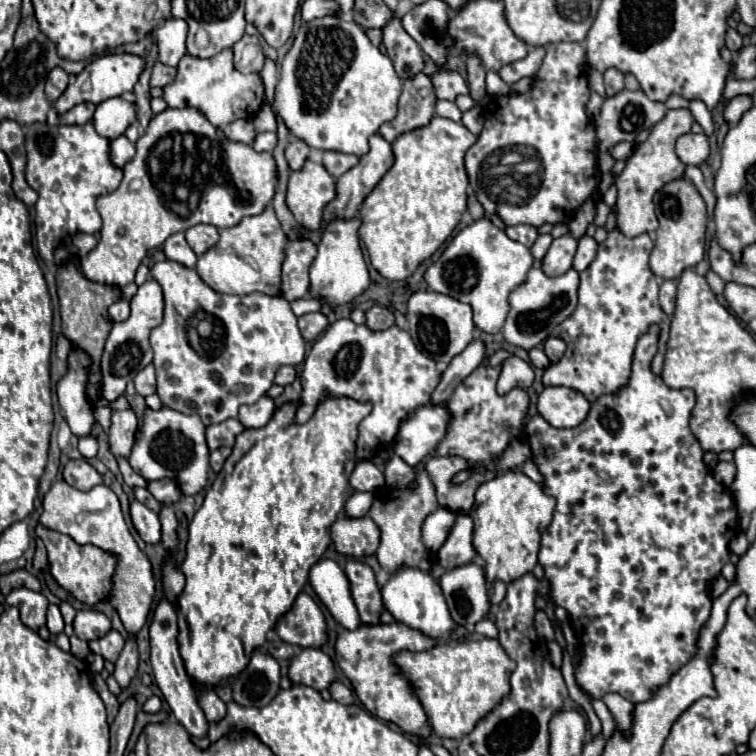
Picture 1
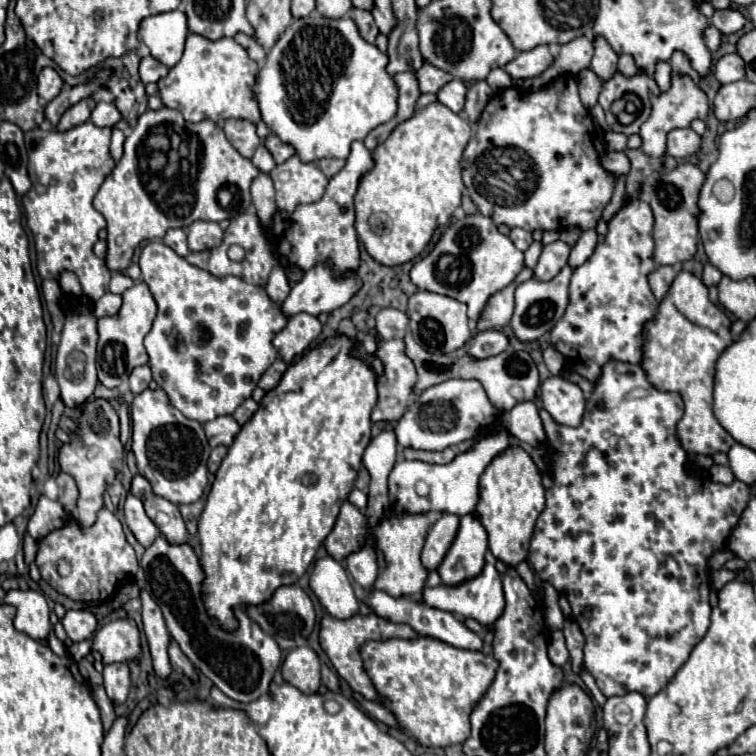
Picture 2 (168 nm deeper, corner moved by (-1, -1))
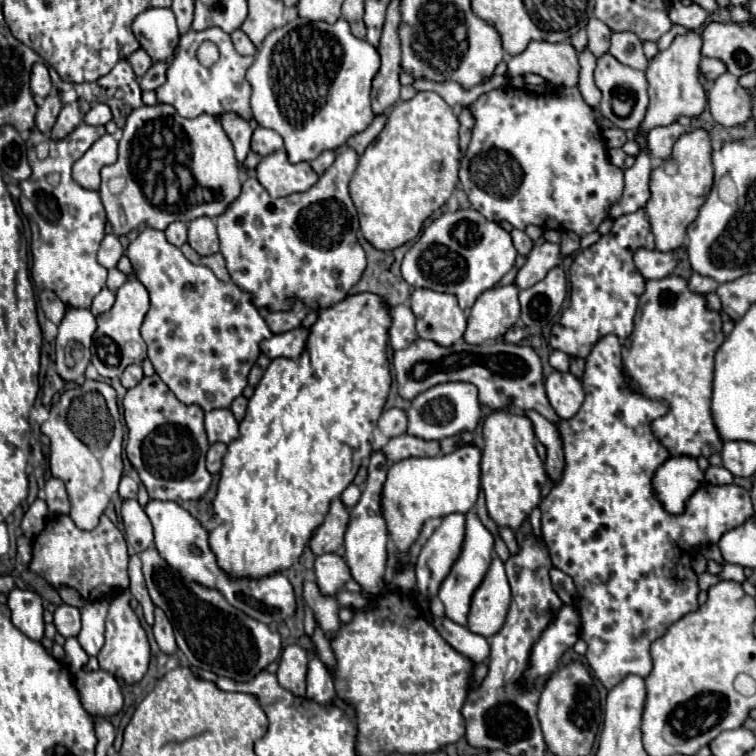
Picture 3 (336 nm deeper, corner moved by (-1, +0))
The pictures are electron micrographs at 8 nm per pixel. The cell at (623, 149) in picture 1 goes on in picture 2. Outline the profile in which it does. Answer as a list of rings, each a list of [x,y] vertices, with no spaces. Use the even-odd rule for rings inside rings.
[[[607,133],[605,135],[605,139],[607,139],[607,149],[609,151],[625,151],[627,149],[627,135],[623,135],[623,133]]]

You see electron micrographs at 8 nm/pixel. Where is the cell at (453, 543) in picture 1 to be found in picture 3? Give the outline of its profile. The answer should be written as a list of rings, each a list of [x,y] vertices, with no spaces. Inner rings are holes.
[[[467,512],[465,518],[467,518],[467,524],[465,524],[465,542],[463,542],[461,554],[455,560],[455,564],[451,566],[451,572],[441,582],[441,588],[439,588],[439,598],[445,604],[447,618],[451,618],[451,620],[455,620],[457,624],[463,624],[463,626],[467,624],[467,612],[469,612],[471,594],[481,584],[481,580],[483,580],[483,576],[485,576],[485,572],[487,572],[487,568],[491,564],[491,552],[493,552],[493,536],[481,524],[479,516],[475,512]]]

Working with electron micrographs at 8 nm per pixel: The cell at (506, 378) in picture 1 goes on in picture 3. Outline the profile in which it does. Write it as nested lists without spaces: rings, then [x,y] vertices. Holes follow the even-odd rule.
[[[417,338],[411,346],[395,350],[393,366],[399,394],[405,400],[413,400],[417,394],[443,382],[471,382],[479,388],[481,404],[487,404],[493,410],[537,410],[553,424],[561,420],[545,396],[541,360],[529,346],[507,344],[501,340],[487,340],[475,346],[467,344],[465,340],[459,340],[453,346],[443,348],[431,340]]]

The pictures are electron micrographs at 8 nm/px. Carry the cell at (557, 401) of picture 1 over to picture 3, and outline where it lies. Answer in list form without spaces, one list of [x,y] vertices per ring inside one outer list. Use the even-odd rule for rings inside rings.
[[[551,372],[545,380],[545,392],[553,410],[563,420],[575,416],[585,400],[581,382],[569,372]]]

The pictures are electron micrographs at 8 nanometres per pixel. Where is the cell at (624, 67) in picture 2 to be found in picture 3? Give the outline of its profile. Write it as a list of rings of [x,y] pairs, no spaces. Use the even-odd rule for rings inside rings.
[[[617,32],[611,36],[611,48],[609,54],[613,58],[617,58],[621,64],[637,68],[637,70],[645,70],[649,66],[645,54],[643,54],[643,46],[639,42],[639,38],[631,32]]]

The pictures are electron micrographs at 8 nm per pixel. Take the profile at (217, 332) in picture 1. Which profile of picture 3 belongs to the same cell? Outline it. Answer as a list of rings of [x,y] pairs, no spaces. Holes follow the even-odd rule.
[[[143,228],[139,232],[139,236],[131,242],[127,256],[137,278],[151,296],[151,308],[141,326],[141,336],[147,344],[147,356],[159,378],[187,406],[197,404],[203,412],[229,408],[247,386],[249,370],[261,354],[259,342],[273,336],[265,318],[259,314],[259,308],[253,304],[253,294],[233,282],[221,282],[207,266],[191,264],[179,248],[167,242],[163,232],[153,228]]]

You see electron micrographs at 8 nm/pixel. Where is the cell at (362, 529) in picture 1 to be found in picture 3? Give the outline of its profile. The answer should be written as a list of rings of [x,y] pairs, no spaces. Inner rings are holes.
[[[335,498],[331,502],[325,522],[317,528],[315,536],[309,542],[311,550],[317,556],[325,552],[337,552],[343,546],[343,536],[345,536],[347,526],[349,526],[349,510],[341,502],[341,498]]]

